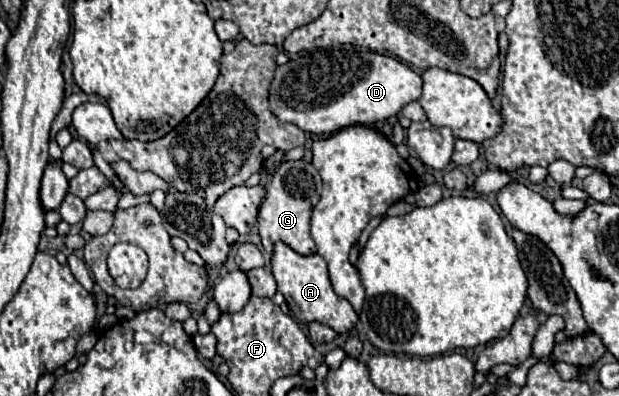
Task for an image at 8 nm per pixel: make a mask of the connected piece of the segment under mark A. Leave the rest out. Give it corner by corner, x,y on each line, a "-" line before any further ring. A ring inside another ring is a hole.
275,243
275,251
271,257
271,271
273,277
277,281
277,291
281,291
287,299
287,303
291,305
291,309
297,313
301,323
323,323
329,325
331,329
335,329
337,333
351,333
351,329
357,325
357,313
351,307
351,303
343,297
339,297
329,281
329,273
327,273
327,263
321,255
313,253
313,255
299,255
295,253
291,247
287,247
285,243

